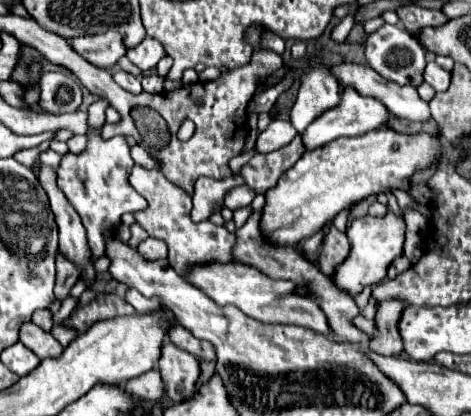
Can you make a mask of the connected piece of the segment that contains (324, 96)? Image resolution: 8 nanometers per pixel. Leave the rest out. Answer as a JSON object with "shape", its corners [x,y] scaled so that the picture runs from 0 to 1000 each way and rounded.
{"shape":[[[675,144],[654,154],[654,168],[637,183],[633,236],[620,255],[616,293],[641,322],[658,293],[679,284],[692,264],[722,250],[722,207],[713,188],[696,178],[696,163]]]}

